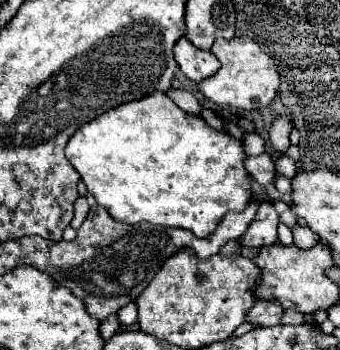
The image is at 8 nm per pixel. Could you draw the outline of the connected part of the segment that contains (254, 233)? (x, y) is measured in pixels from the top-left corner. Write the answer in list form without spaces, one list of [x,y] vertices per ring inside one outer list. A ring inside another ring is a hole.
[[[263,201],[257,209],[253,223],[249,225],[247,233],[239,239],[239,243],[247,245],[247,247],[275,245],[277,243],[277,225],[279,225],[279,215],[277,215],[273,203]]]

